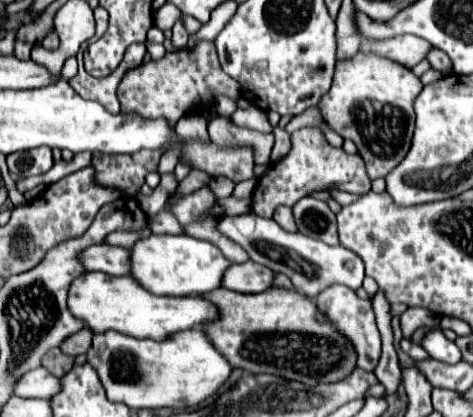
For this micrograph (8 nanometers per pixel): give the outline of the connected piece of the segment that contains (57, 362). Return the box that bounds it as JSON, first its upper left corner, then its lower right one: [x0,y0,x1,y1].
[42,349,74,377]

